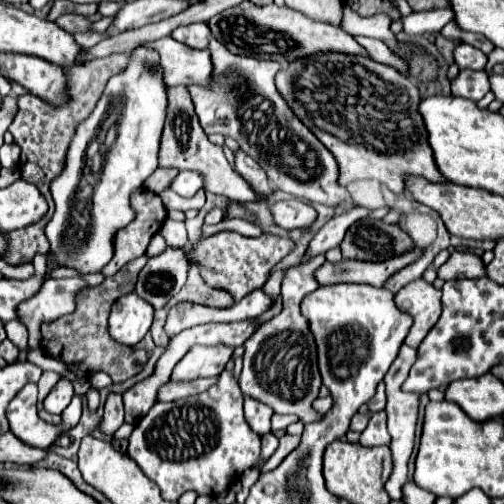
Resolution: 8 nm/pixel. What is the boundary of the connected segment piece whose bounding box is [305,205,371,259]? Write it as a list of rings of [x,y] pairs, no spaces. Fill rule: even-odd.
[[[357,205],[357,207],[349,209],[349,211],[345,211],[343,215],[333,217],[333,219],[331,219],[329,223],[325,223],[325,225],[319,229],[319,233],[313,237],[313,241],[311,241],[311,245],[309,245],[309,253],[307,253],[305,259],[311,259],[311,257],[315,257],[315,255],[319,255],[319,253],[329,251],[331,247],[337,247],[337,245],[343,241],[343,235],[345,235],[345,231],[347,231],[347,227],[349,227],[351,223],[367,217],[369,213],[371,213],[371,209]]]

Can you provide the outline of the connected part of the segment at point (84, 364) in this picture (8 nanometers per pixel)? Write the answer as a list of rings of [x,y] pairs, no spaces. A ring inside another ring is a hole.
[[[145,255],[139,259],[133,259],[131,263],[123,265],[123,269],[119,269],[113,277],[107,277],[99,287],[85,289],[79,295],[79,305],[71,315],[59,317],[51,323],[43,323],[43,327],[41,327],[43,353],[47,357],[63,361],[67,365],[67,369],[77,375],[91,375],[97,371],[105,371],[111,375],[113,383],[123,383],[123,381],[135,377],[137,373],[141,373],[141,369],[145,367],[145,363],[149,359],[149,353],[143,349],[131,349],[125,345],[117,345],[107,333],[107,317],[109,317],[109,311],[111,311],[111,305],[115,303],[115,299],[119,299],[135,289],[137,275],[145,267],[145,263],[147,263]]]

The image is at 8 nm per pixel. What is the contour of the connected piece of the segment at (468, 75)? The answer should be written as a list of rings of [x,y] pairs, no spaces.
[[[461,69],[459,75],[451,81],[451,91],[455,97],[465,97],[471,101],[479,101],[491,89],[489,75],[485,71]]]

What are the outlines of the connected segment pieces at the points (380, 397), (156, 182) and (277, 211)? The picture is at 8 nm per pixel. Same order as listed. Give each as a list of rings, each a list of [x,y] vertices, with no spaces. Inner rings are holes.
[[[383,381],[379,383],[377,393],[373,395],[373,399],[367,405],[369,405],[371,413],[377,413],[377,411],[381,411],[385,407],[385,383]]]
[[[157,169],[147,181],[145,181],[145,189],[147,191],[153,191],[153,193],[161,193],[161,191],[165,191],[167,187],[169,187],[169,183],[175,179],[175,175],[177,175],[179,171],[175,171],[175,169]]]
[[[289,199],[289,201],[277,201],[273,207],[273,217],[275,223],[279,227],[285,229],[297,229],[297,227],[311,227],[317,213],[311,205],[297,201],[297,199]]]

